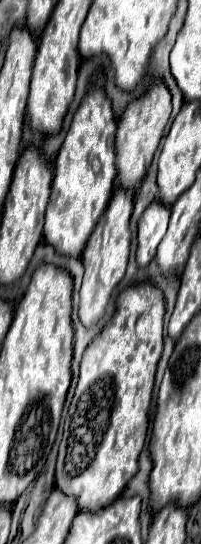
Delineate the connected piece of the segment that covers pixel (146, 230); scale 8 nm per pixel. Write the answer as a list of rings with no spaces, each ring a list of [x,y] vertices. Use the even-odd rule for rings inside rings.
[[[155,200],[139,218],[139,234],[137,234],[137,264],[145,268],[157,252],[161,238],[167,232],[171,208]]]

